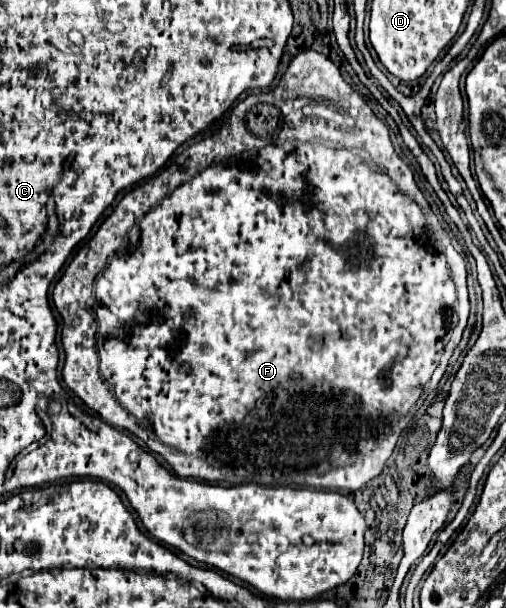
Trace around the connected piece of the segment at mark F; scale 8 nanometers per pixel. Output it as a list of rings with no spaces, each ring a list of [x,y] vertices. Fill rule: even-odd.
[[[315,50],[299,52],[273,90],[249,94],[205,140],[203,148],[191,144],[153,178],[127,192],[55,284],[53,304],[63,318],[61,342],[67,356],[65,384],[91,410],[101,414],[103,422],[141,438],[151,452],[161,454],[183,478],[229,484],[255,482],[263,486],[291,486],[295,482],[313,488],[355,492],[381,474],[403,430],[403,420],[411,420],[407,416],[421,398],[441,358],[449,360],[461,342],[469,318],[465,262],[453,250],[449,236],[443,234],[445,230],[417,188],[409,166],[395,154],[387,126],[341,78],[339,68]],[[151,432],[157,438],[151,438]],[[361,442],[371,450],[359,454]],[[307,474],[323,474],[323,478],[307,478]]]

